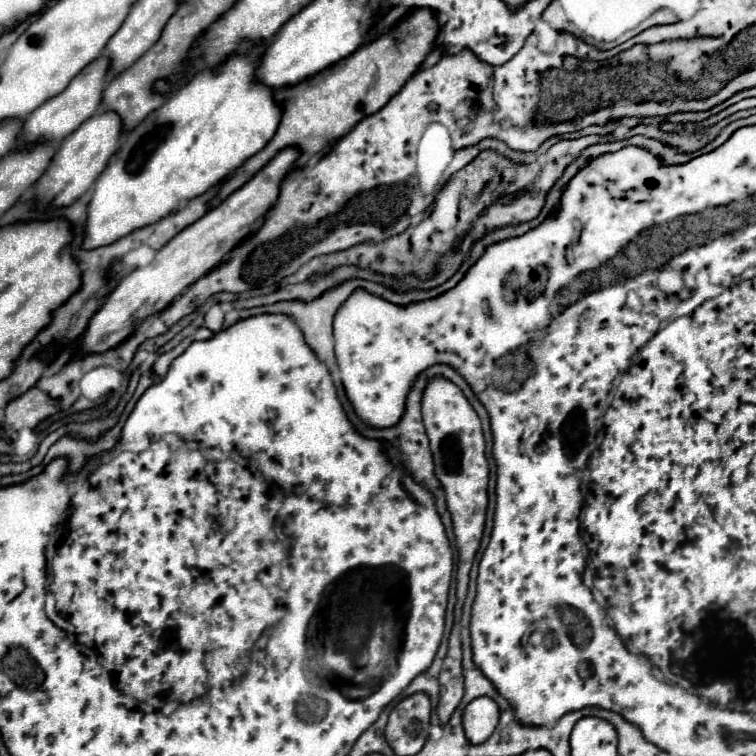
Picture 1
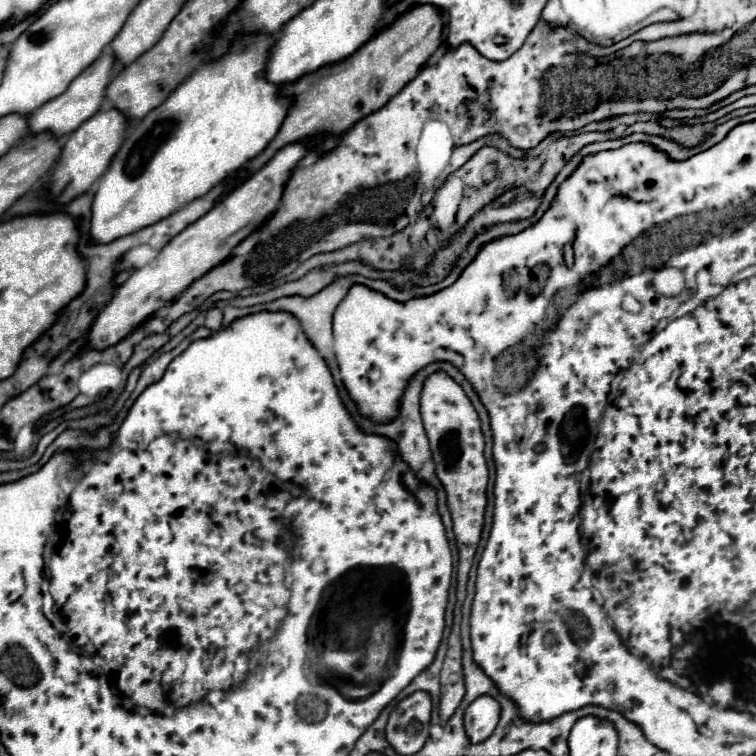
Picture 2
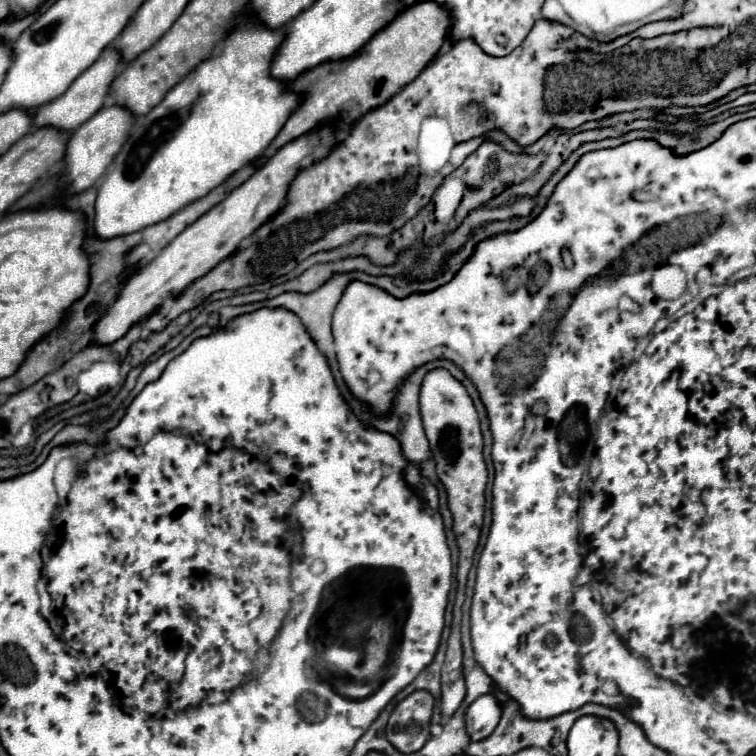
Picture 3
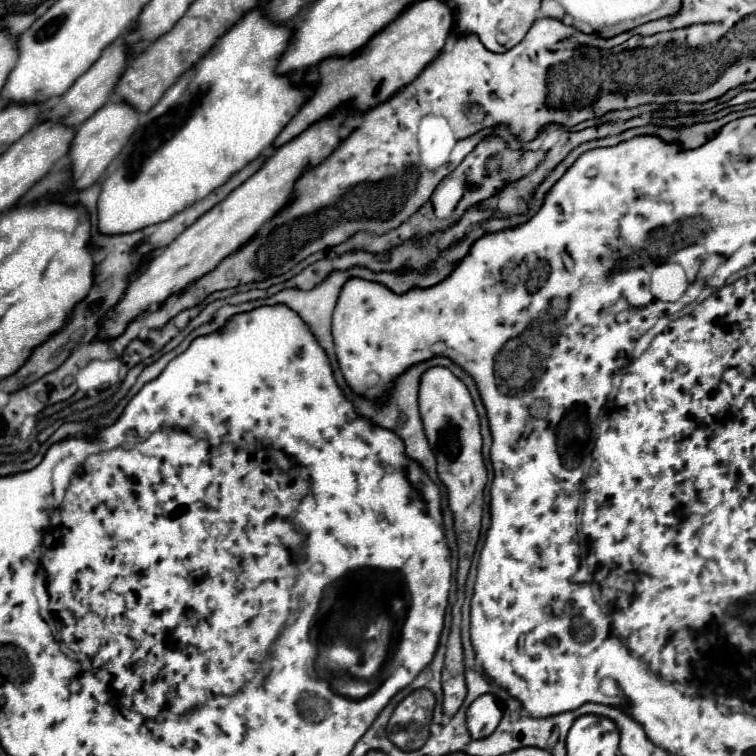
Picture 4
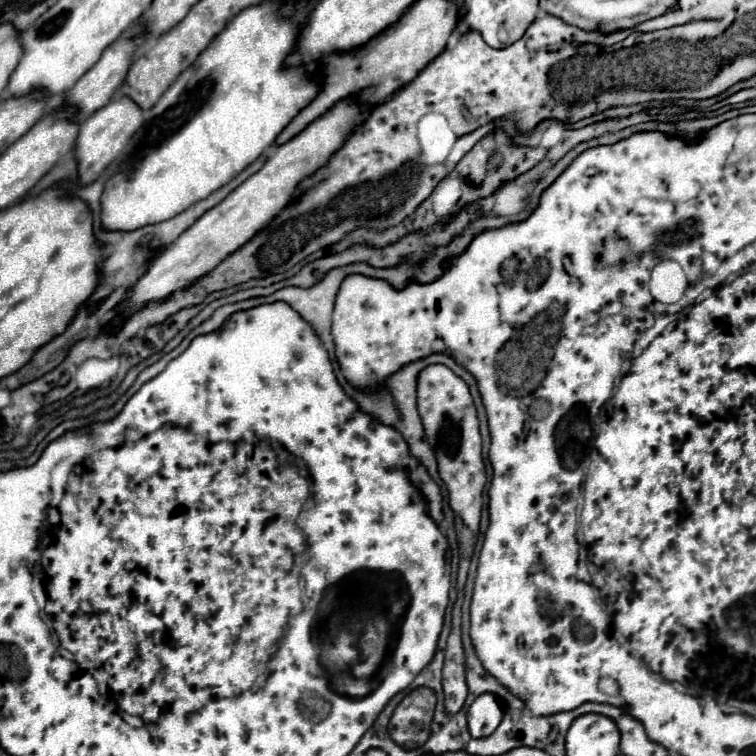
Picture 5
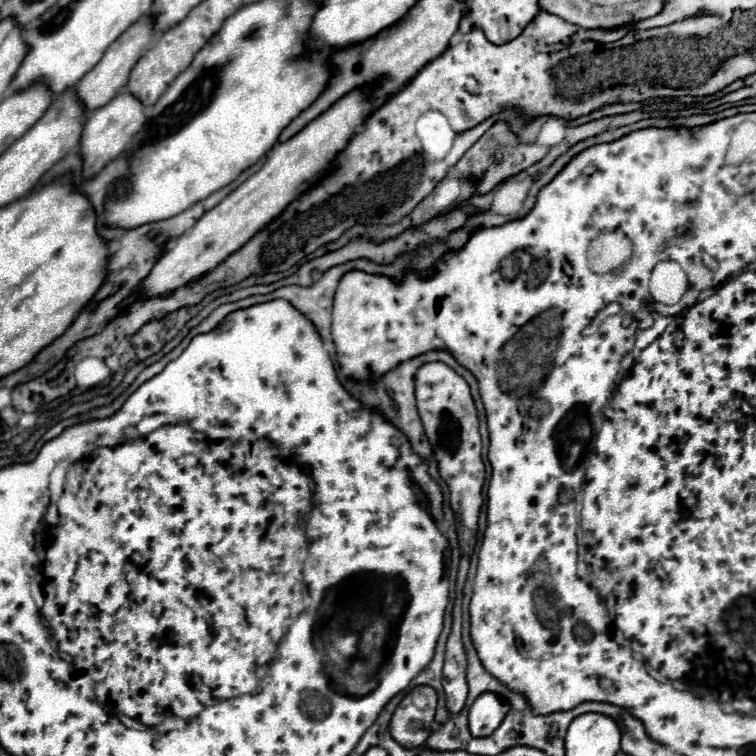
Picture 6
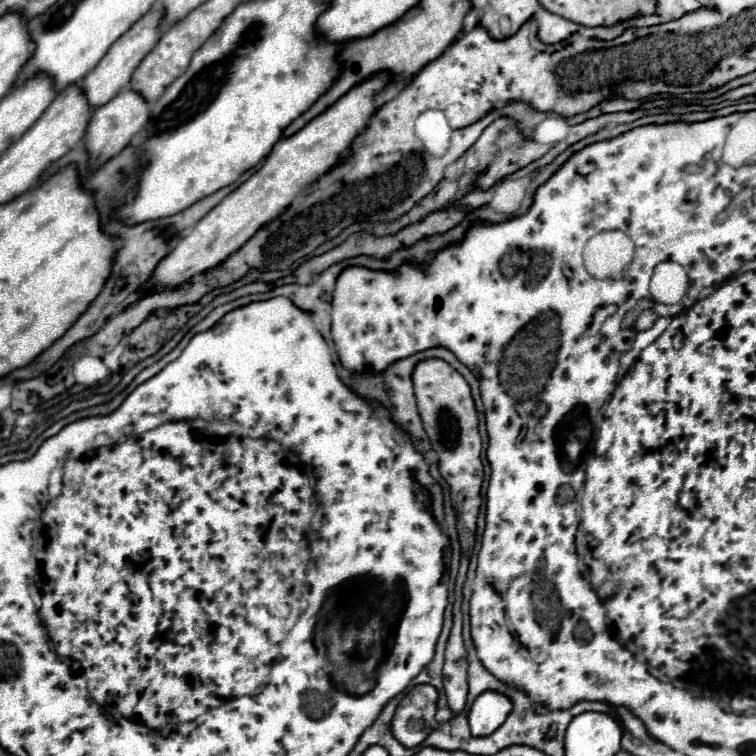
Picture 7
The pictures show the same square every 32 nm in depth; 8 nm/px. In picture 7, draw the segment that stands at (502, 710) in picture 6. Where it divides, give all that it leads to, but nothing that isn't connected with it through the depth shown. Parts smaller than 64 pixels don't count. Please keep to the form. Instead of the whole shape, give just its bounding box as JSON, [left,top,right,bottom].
[468,690,512,736]

